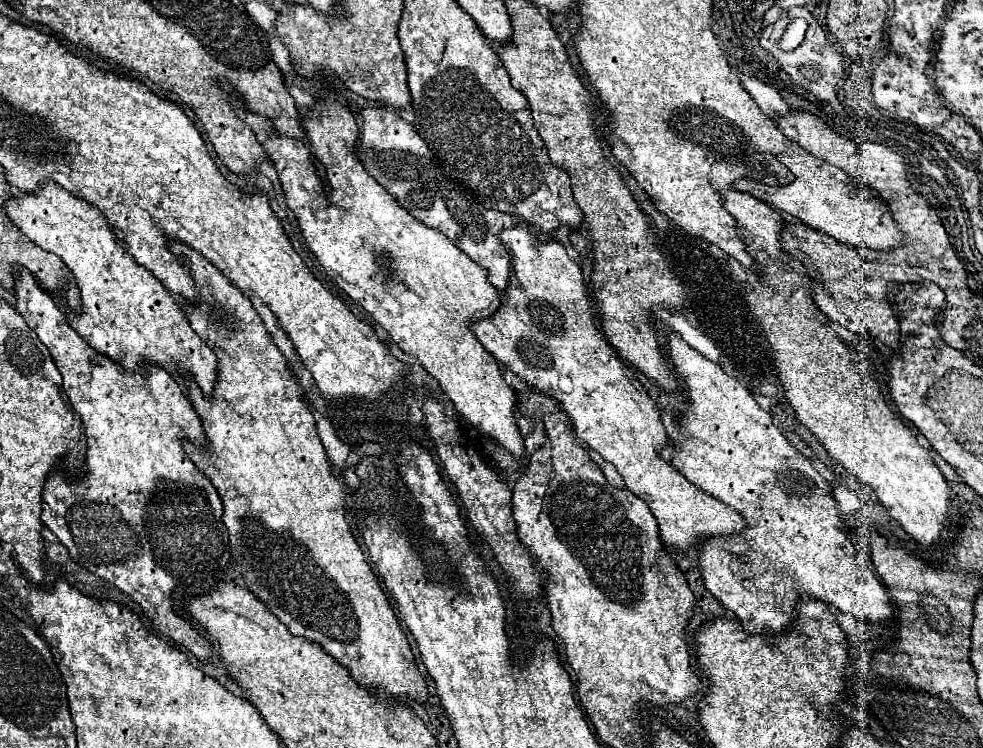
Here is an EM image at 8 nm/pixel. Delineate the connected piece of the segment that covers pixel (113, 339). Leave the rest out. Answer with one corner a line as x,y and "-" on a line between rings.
44,181
34,193
14,191
14,195
4,203
4,209
6,209
6,215
10,217
10,221
14,225
18,225
20,231
28,239
32,239
42,249
58,255
64,261
64,265
72,271
72,275
76,277
82,307
80,307
80,311
74,311
74,309
66,311
66,315
68,315
70,327
74,327
74,331
78,331
78,335
82,335
82,339
86,339
86,343
90,343
90,347
94,347
98,353
108,355
110,359
118,359
124,367
134,369
134,371
140,371
142,359
152,361
156,365
164,365
166,369
170,369
176,375
180,375
178,373
180,367
182,369
186,367
188,377
194,379
206,395
212,393
212,387
216,381
214,351
206,345
206,341
202,341
194,333
186,315
180,311
178,299
170,291
166,291
162,287
162,283
150,271
146,271
142,265
138,265
134,261
134,257
122,247
122,243
116,241
110,225
106,223
106,217
96,207
92,207
90,203
68,193
58,183

